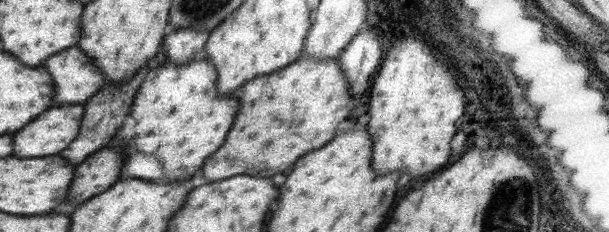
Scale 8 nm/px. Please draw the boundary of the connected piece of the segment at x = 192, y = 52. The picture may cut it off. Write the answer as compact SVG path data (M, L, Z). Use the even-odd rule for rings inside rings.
M180 28L164 36L162 49L167 61L173 64L190 63L202 55L209 33L190 28Z

